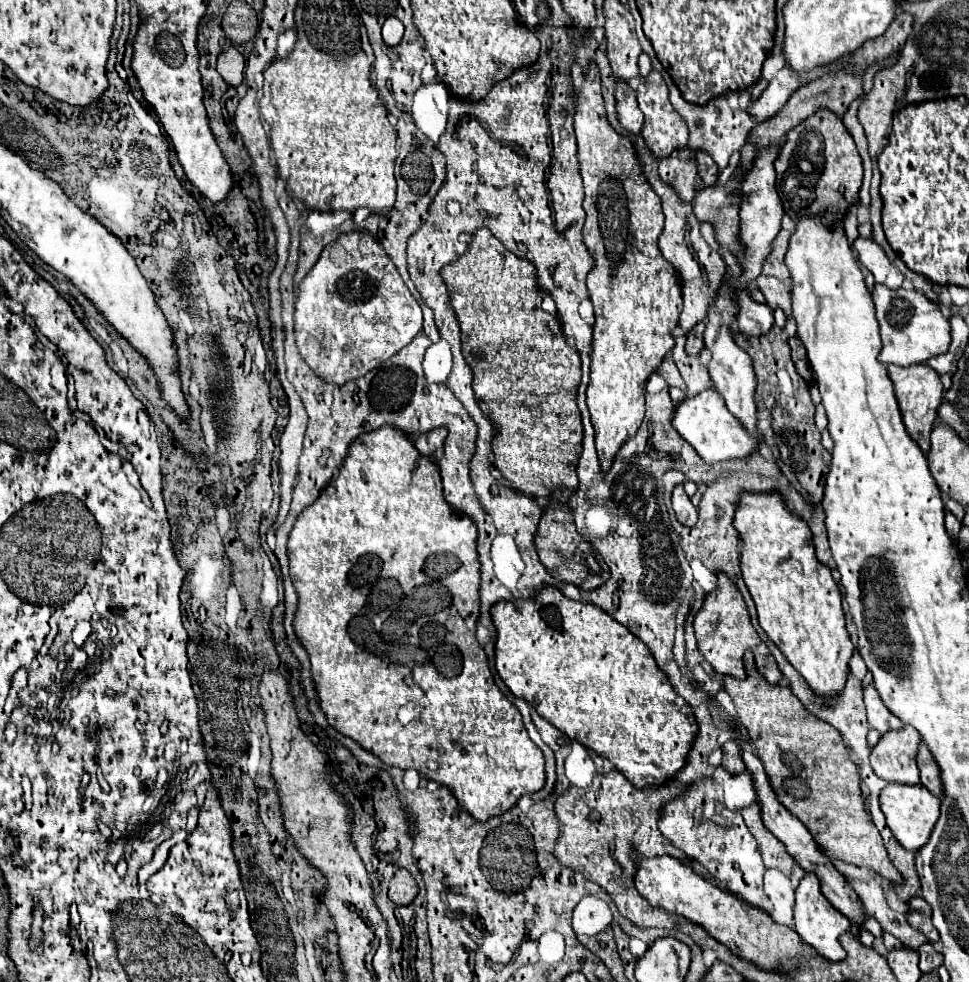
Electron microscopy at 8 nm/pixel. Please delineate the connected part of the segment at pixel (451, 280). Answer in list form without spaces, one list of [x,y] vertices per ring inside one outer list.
[[[480,228],[476,234],[472,234],[468,250],[462,256],[458,256],[456,262],[446,264],[440,270],[440,274],[442,274],[442,280],[448,286],[450,306],[452,306],[452,310],[456,310],[454,314],[456,314],[456,318],[460,322],[460,330],[462,330],[462,354],[464,354],[464,358],[466,358],[468,366],[472,368],[472,374],[474,374],[472,388],[474,388],[476,402],[478,402],[482,414],[496,428],[494,430],[494,440],[492,440],[494,466],[500,470],[502,478],[506,478],[516,490],[520,490],[520,492],[524,492],[528,496],[550,496],[550,492],[566,492],[566,496],[570,496],[578,488],[576,464],[578,464],[578,458],[580,458],[580,452],[582,452],[582,424],[580,424],[580,410],[576,406],[576,388],[578,388],[578,382],[580,382],[580,356],[578,356],[578,352],[574,348],[570,348],[566,344],[566,338],[562,334],[558,318],[552,316],[552,314],[548,314],[548,312],[544,312],[540,308],[542,294],[540,294],[538,284],[536,284],[534,266],[528,260],[518,258],[516,254],[504,250],[504,246],[500,244],[500,240],[494,238],[494,234],[488,228]]]

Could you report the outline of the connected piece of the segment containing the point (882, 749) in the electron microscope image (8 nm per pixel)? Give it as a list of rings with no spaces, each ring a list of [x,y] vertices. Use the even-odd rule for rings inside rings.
[[[904,726],[898,732],[888,732],[872,748],[870,764],[878,778],[886,782],[914,784],[918,782],[916,750],[920,734],[912,726]]]

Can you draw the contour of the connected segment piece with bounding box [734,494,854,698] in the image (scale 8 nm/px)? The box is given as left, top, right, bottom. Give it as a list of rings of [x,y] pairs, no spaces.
[[[744,494],[734,516],[734,526],[742,538],[742,578],[756,604],[762,630],[782,650],[782,654],[792,662],[792,666],[804,676],[808,686],[812,686],[818,696],[830,698],[834,694],[840,694],[848,678],[848,662],[854,654],[854,644],[850,642],[848,630],[844,626],[844,610],[838,584],[834,582],[830,570],[822,566],[814,554],[814,542],[808,524],[792,516],[778,494]]]

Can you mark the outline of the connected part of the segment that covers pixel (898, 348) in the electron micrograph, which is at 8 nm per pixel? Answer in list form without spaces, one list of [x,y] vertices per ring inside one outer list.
[[[876,284],[872,290],[872,300],[876,304],[876,318],[880,324],[882,352],[878,360],[882,364],[922,364],[936,354],[944,354],[950,346],[950,324],[942,316],[936,302],[928,300],[916,290],[890,290],[888,286]]]

